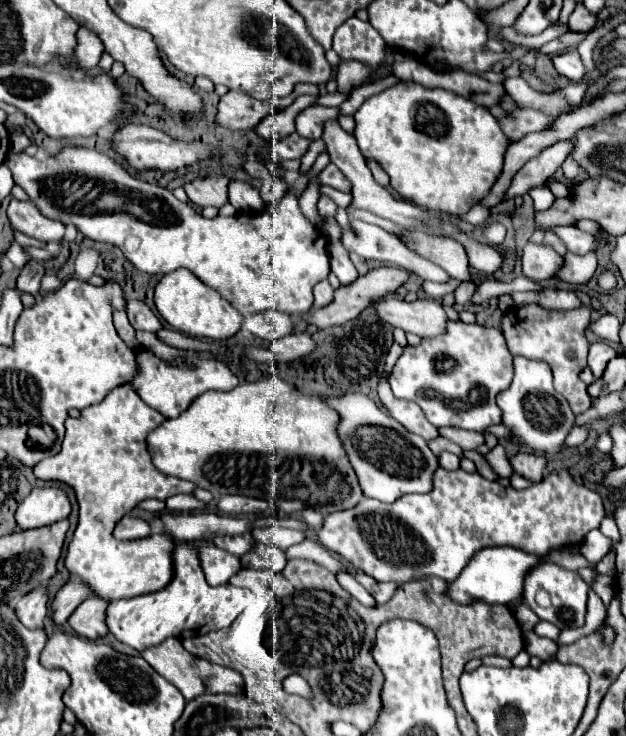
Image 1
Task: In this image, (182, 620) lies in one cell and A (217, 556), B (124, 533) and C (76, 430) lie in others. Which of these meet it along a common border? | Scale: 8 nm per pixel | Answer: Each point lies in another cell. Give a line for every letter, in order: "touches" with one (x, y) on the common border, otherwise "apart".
A: touches (203, 571)
B: apart
C: touches (158, 589)

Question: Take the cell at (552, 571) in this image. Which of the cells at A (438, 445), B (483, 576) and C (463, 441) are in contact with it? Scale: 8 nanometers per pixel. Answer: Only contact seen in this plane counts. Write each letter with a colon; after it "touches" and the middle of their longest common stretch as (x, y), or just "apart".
A: apart
B: touches (524, 579)
C: apart

